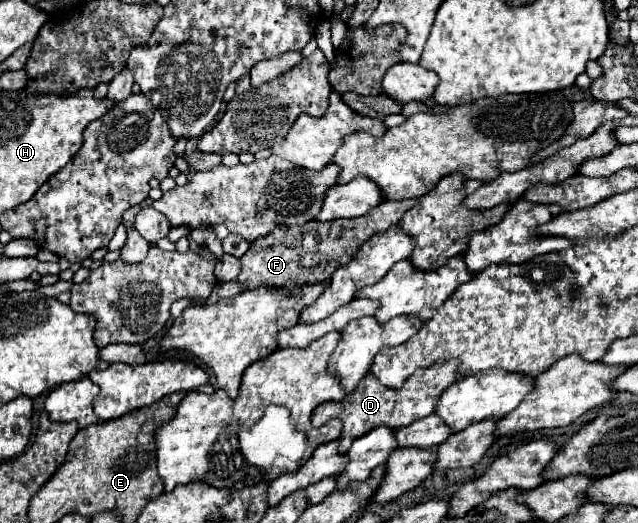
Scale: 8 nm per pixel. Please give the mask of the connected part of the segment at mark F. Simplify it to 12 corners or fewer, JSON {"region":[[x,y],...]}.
{"region":[[417,200],[359,218],[277,226],[241,256],[237,284],[317,284]]}

